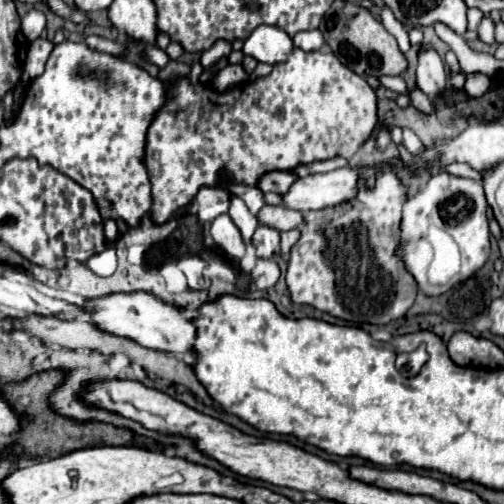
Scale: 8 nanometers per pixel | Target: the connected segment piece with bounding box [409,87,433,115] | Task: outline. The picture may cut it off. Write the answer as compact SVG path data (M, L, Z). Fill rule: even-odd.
M413 87L413 89L409 91L409 97L411 97L415 109L419 109L421 113L427 113L427 115L433 113L433 103L429 105L429 97L427 97L419 87Z

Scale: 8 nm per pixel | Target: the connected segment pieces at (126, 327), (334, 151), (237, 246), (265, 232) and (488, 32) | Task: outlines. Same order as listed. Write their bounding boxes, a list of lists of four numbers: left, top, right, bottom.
[[83,293,193,353],[145,49,377,225],[211,213,245,261],[253,225,279,259],[477,17,495,45]]

